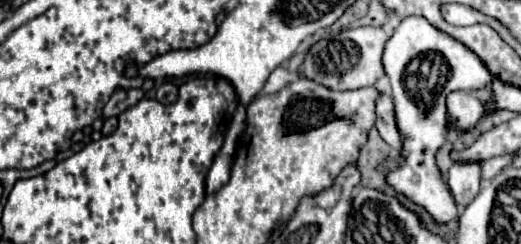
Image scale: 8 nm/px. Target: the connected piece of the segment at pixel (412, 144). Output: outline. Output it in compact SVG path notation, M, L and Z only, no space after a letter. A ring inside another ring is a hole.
M408 17L396 27L394 35L386 43L382 61L384 61L386 75L392 83L396 127L400 133L402 149L406 151L400 165L386 175L386 183L396 193L402 193L406 199L410 199L412 203L422 205L430 213L434 223L438 223L438 225L450 223L450 221L458 219L458 207L456 207L456 201L454 201L454 195L452 195L448 183L444 181L444 173L436 165L436 151L442 147L442 143L446 141L446 133L448 133L448 129L446 129L446 97L452 91L476 91L476 89L484 87L486 83L492 81L492 73L480 63L480 59L476 55L472 55L472 51L468 51L468 47L464 47L460 41L452 39L450 35L436 31L436 27L432 27L426 19L420 19L420 17ZM424 61L430 63L428 69L424 69Z

